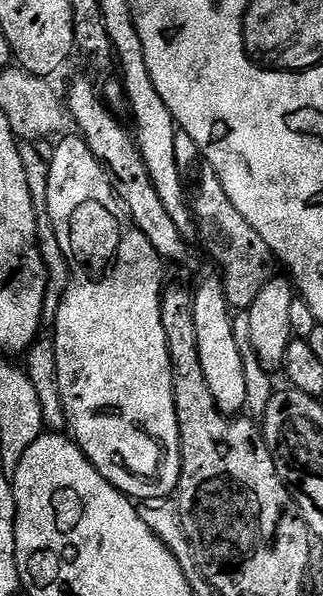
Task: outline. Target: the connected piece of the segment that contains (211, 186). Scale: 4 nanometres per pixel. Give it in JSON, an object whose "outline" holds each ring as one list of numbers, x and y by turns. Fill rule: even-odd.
{"outline":[[205,161,195,165,196,179,200,180,198,185,198,199,193,211,201,211,207,219,214,221,213,225,225,237,227,254,224,255,220,265,220,277,222,287,226,293,226,299,231,311,245,312,250,309,250,305,256,301,256,296,264,289,264,284,268,284,270,278,275,277,276,259,274,253,264,244,264,239,260,237,260,232,240,216,236,204,228,200,228,192,224,192,224,184,220,184,220,176]]}

